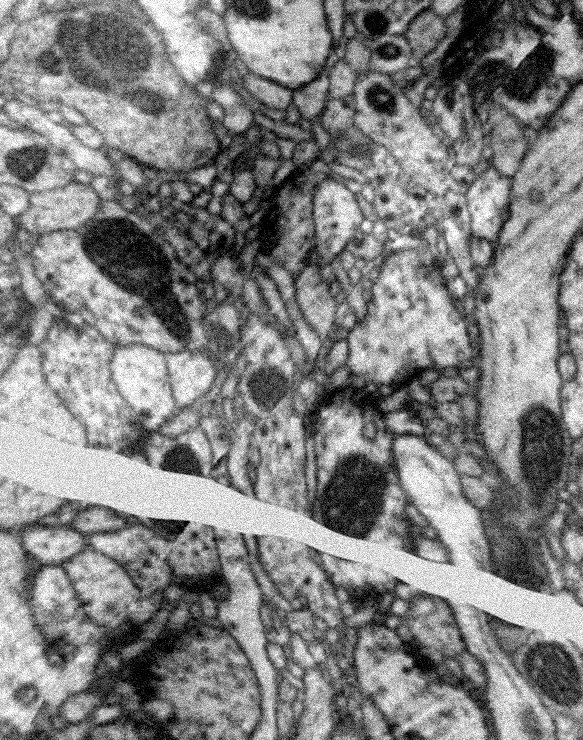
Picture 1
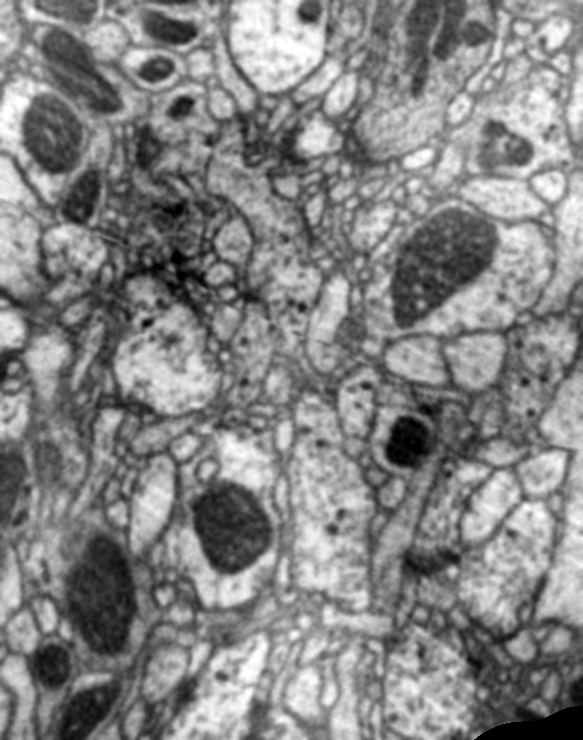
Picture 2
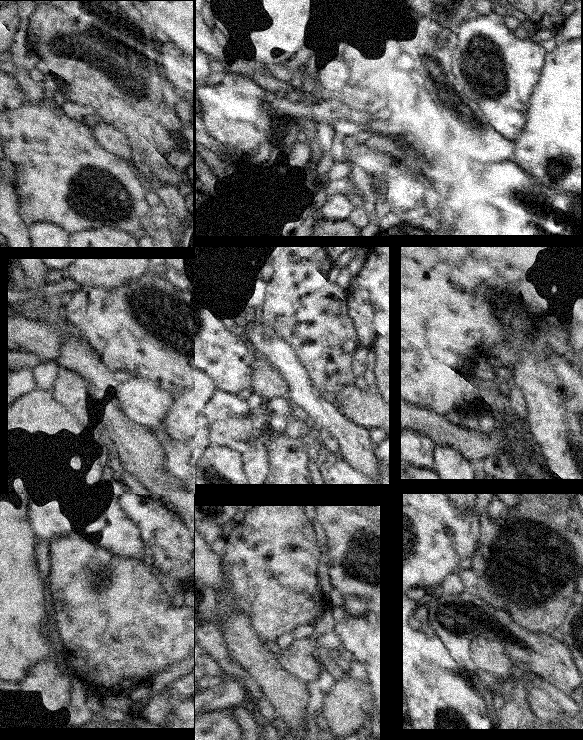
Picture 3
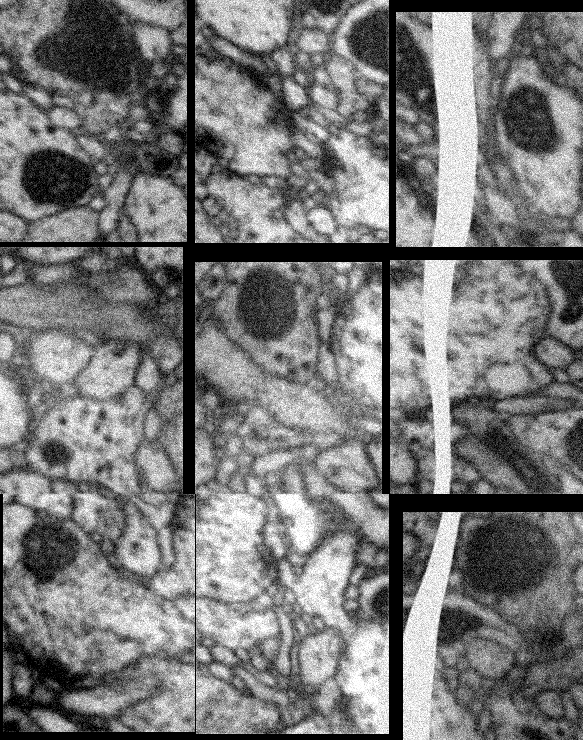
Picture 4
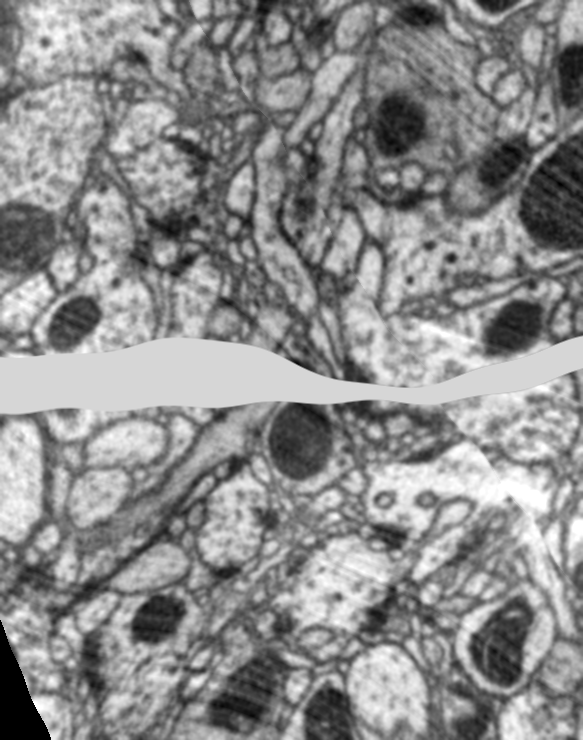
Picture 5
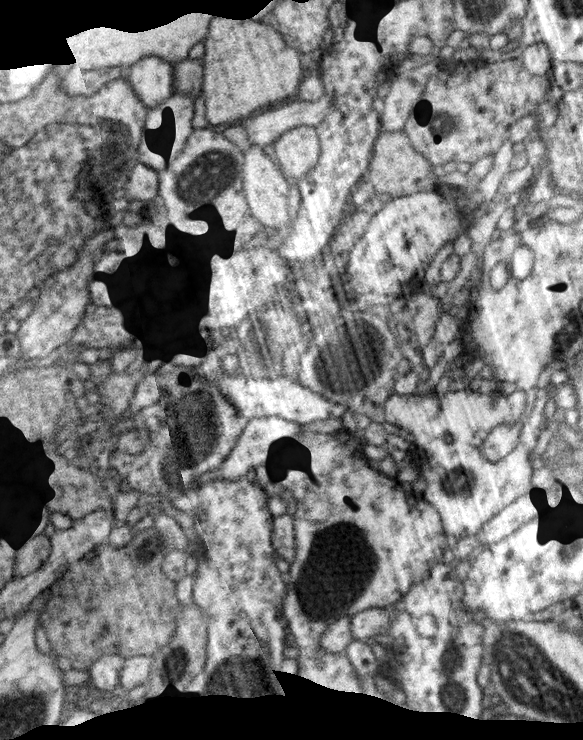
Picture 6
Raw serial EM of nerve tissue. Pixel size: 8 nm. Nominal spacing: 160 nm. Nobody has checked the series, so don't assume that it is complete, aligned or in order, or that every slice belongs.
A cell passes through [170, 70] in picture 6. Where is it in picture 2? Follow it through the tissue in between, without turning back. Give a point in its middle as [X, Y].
[540, 475]

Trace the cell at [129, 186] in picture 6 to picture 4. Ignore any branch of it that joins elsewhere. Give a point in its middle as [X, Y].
[96, 514]

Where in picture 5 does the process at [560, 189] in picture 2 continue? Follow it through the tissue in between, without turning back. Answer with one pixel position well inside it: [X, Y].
[100, 608]

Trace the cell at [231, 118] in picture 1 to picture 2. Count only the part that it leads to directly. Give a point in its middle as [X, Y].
[338, 102]

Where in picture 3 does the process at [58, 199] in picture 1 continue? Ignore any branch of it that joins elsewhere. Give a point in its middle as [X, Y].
[105, 266]

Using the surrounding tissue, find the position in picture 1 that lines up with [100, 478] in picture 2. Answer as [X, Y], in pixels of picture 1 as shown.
[489, 455]

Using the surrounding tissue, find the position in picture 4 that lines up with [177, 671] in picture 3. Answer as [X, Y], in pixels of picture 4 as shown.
[148, 655]

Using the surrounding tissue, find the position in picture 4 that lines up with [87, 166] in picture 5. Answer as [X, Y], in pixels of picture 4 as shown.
[141, 590]

